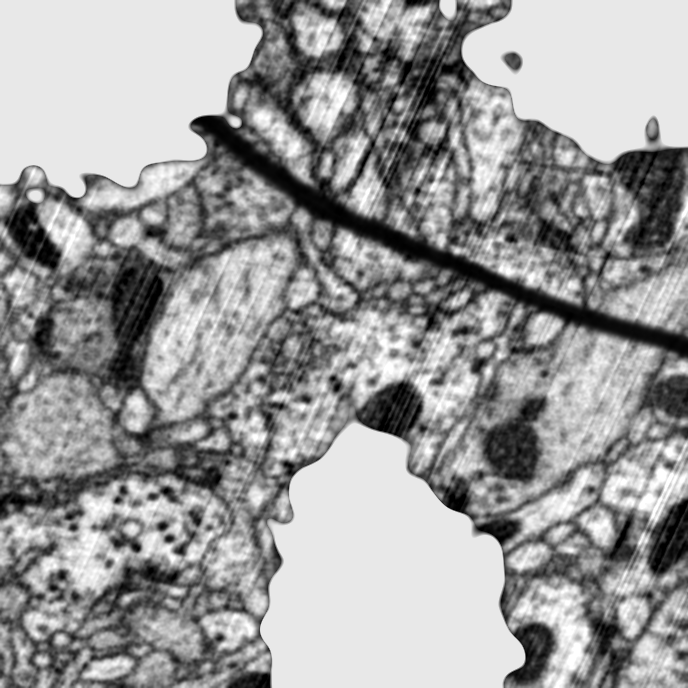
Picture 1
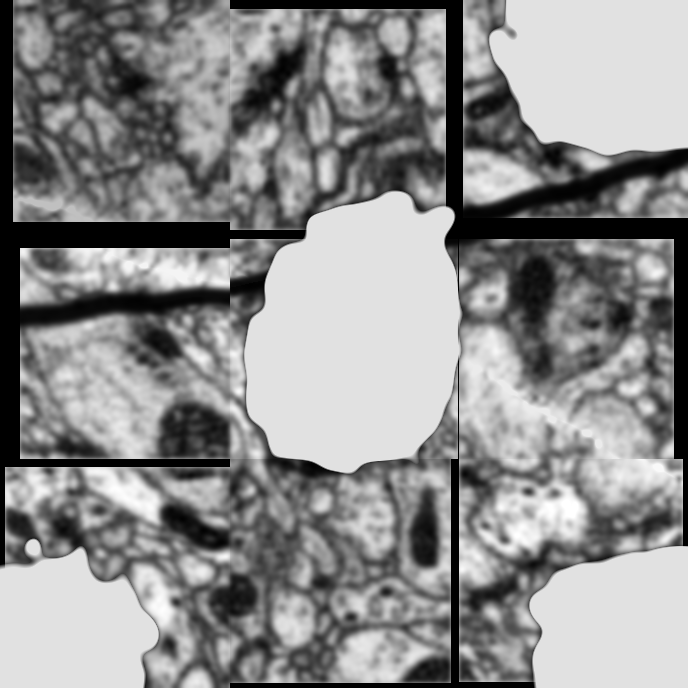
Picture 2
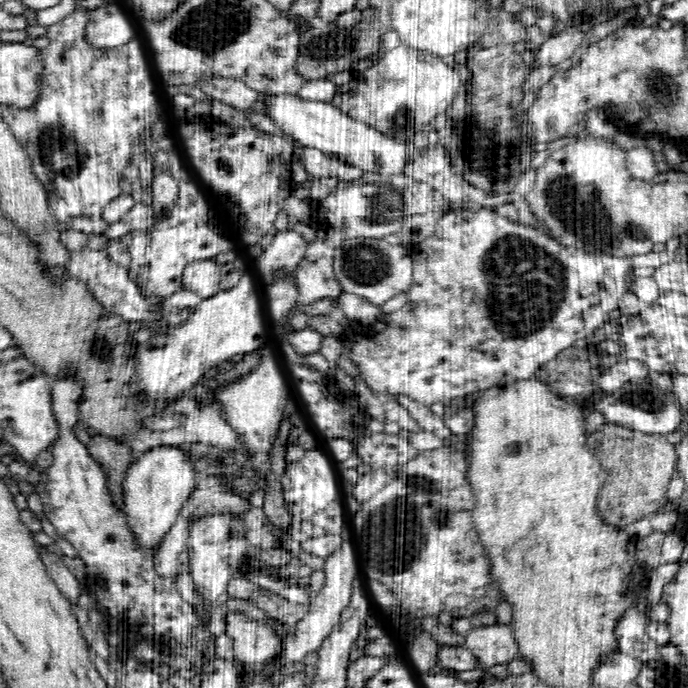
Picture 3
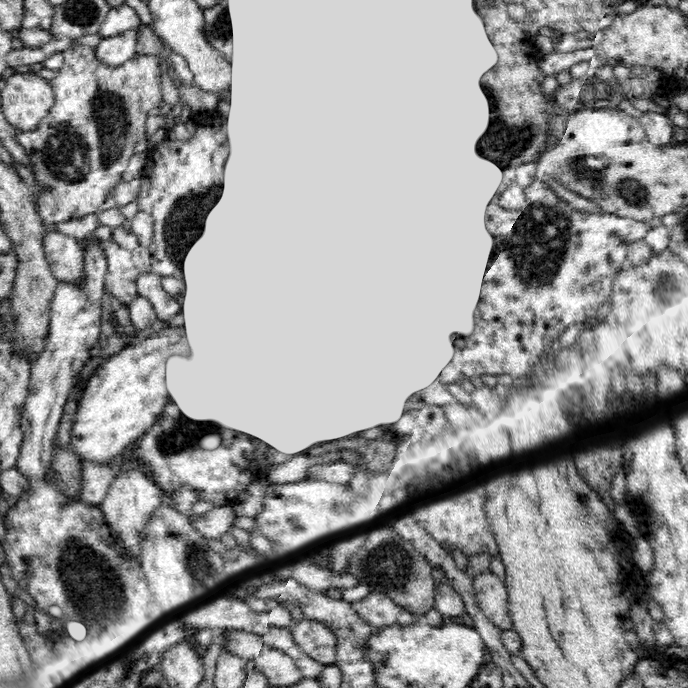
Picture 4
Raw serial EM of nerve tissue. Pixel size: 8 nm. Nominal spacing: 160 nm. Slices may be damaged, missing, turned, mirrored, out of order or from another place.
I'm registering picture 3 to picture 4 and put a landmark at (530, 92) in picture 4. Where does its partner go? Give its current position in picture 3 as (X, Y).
(527, 90)

